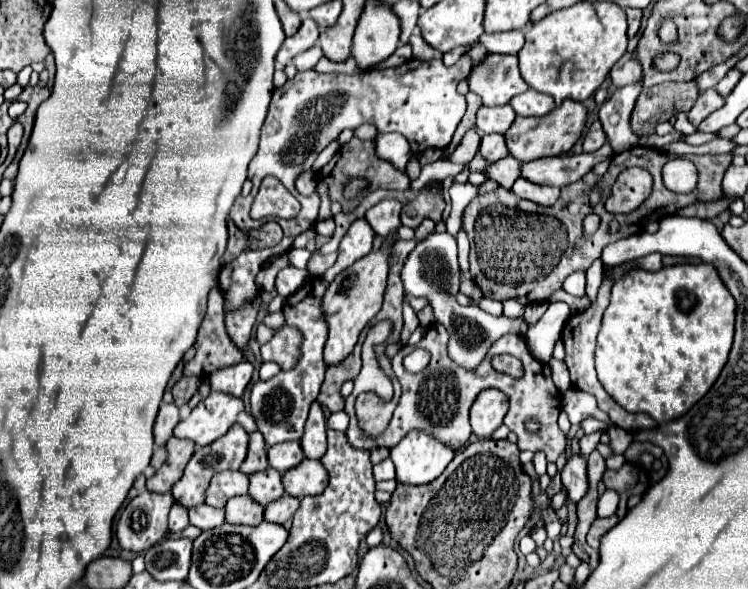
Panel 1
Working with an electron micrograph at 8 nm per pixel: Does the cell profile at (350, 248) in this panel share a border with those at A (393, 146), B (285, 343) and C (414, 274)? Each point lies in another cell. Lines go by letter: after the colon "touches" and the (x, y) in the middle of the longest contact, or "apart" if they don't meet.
A: apart
B: apart
C: apart

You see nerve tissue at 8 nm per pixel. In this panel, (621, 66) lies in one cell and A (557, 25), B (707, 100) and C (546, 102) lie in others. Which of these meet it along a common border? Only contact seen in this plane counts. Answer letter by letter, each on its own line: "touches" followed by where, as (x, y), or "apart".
A: touches (614, 63)
B: apart
C: apart

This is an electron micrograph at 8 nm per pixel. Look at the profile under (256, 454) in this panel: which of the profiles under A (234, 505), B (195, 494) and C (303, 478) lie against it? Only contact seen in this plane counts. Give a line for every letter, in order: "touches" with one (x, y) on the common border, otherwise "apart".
A: apart
B: touches (246, 453)
C: apart

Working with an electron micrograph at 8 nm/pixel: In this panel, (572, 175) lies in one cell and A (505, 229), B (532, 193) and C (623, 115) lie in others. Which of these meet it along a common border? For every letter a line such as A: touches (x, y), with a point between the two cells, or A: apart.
A: touches (576, 181)
B: touches (538, 183)
C: touches (610, 148)

